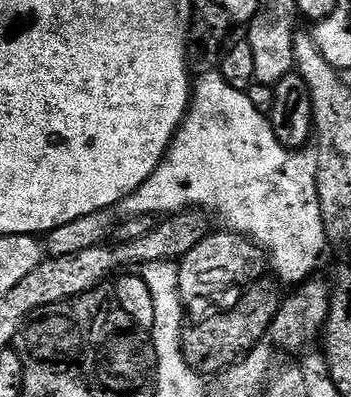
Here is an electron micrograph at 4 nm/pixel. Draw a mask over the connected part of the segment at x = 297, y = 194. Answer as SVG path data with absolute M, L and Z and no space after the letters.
M214 69L196 78L187 114L153 175L116 205L51 230L45 245L52 257L71 255L102 244L108 238L105 236L111 235L120 221L144 214L163 217L189 208L217 213L226 230L240 233L255 242L266 255L270 270L272 267L280 282L292 285L302 284L310 278L310 272L316 267L325 243L329 241L324 231L320 196L317 195L317 151L309 147L293 150L283 146L274 133L270 118L251 103L244 90L229 84L223 74Z

